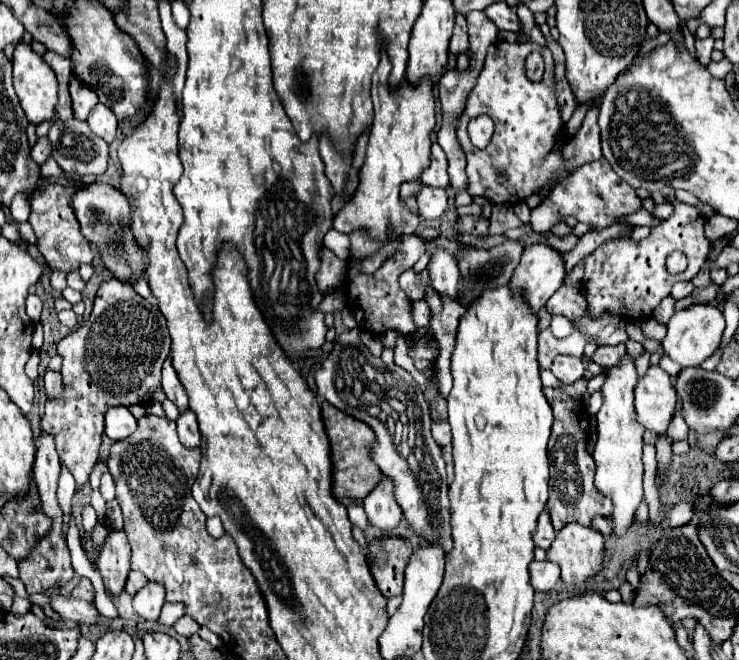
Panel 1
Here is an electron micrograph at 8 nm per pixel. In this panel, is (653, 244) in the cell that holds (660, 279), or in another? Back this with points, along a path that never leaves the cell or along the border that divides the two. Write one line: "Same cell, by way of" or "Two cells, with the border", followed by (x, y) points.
Same cell, by way of (654, 262)

